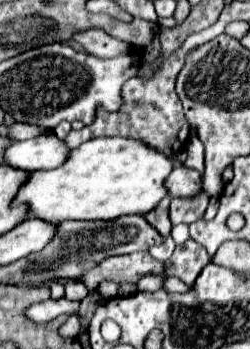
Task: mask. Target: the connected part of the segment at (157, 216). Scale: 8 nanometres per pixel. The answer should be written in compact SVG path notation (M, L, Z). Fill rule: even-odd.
M165 197L165 201L161 201L161 205L157 205L157 209L153 209L153 213L143 215L143 217L149 221L149 225L153 225L161 233L161 237L167 237L173 227L169 221L169 197Z

